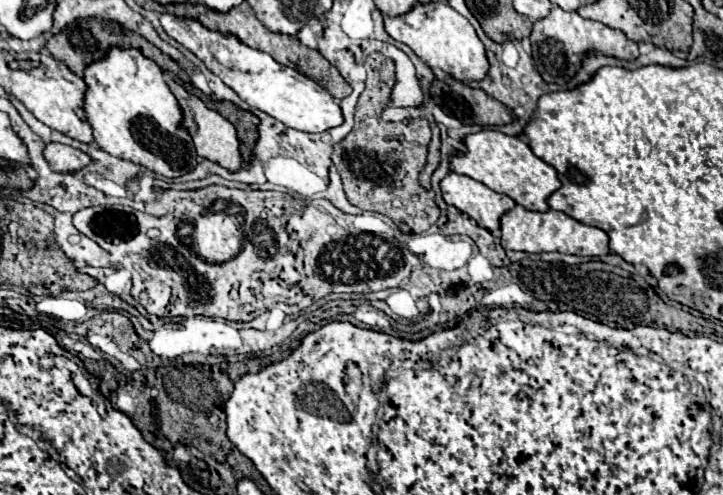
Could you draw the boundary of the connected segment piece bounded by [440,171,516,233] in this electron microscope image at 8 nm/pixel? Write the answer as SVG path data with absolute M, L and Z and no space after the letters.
M450 173L440 183L444 201L454 205L472 217L480 227L486 227L492 233L500 229L500 217L508 213L516 203L502 193L488 189L484 183L478 183L466 175Z

